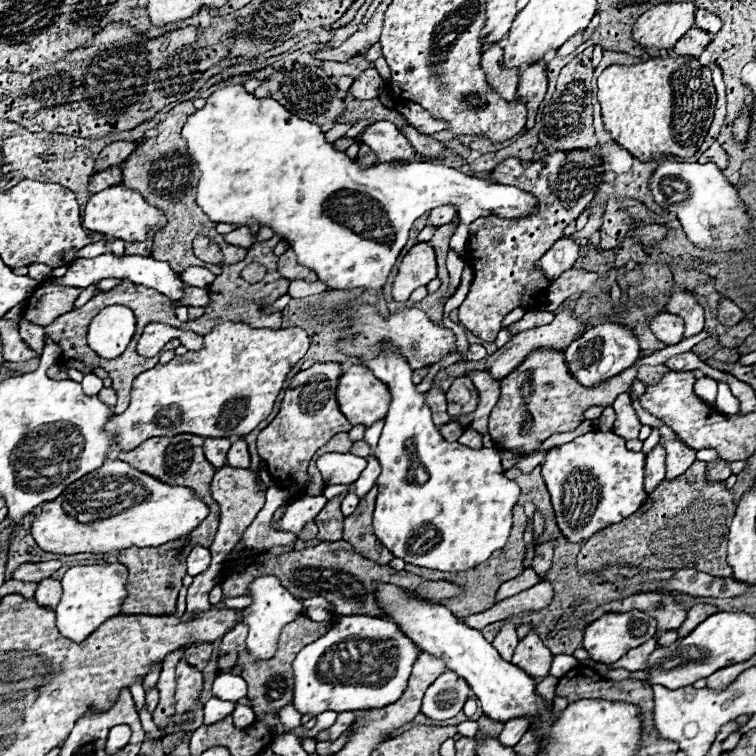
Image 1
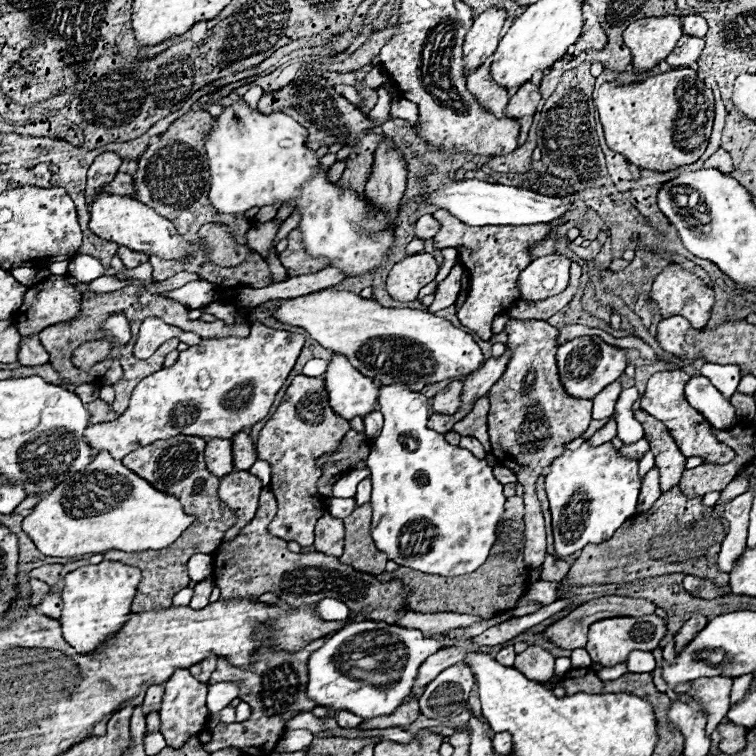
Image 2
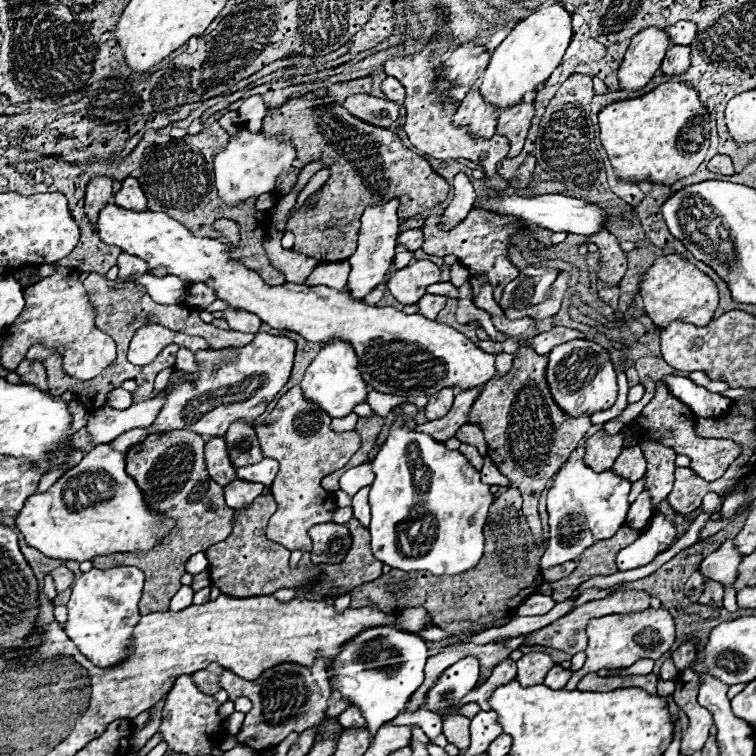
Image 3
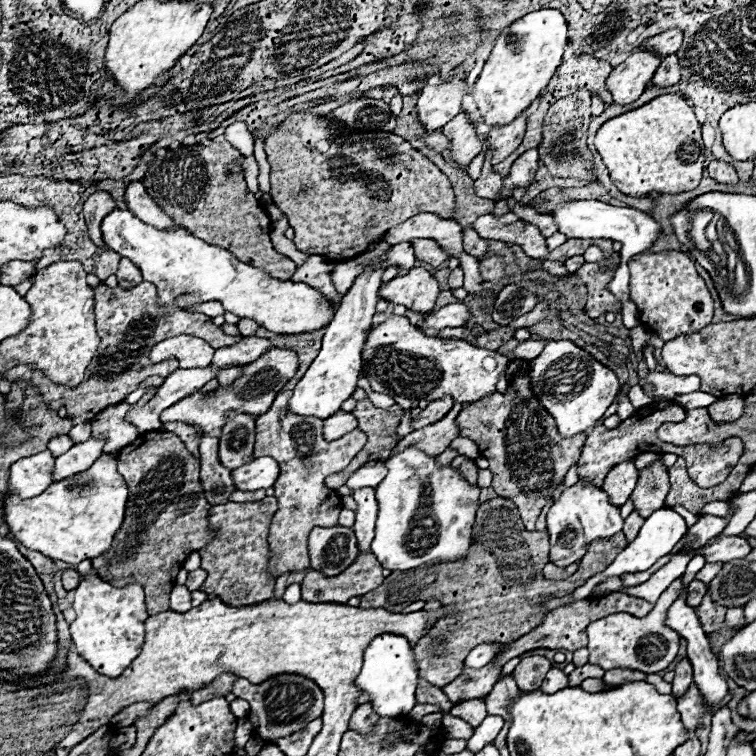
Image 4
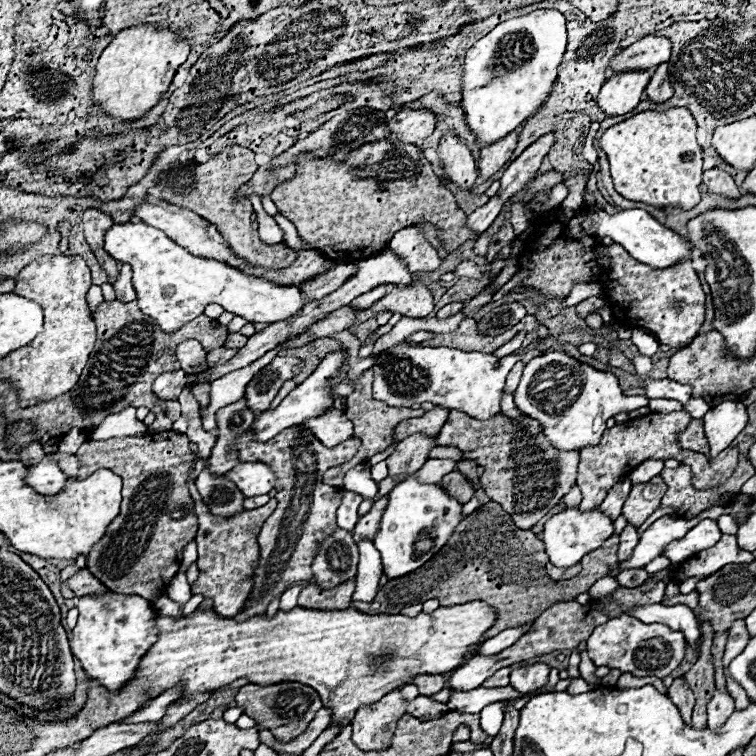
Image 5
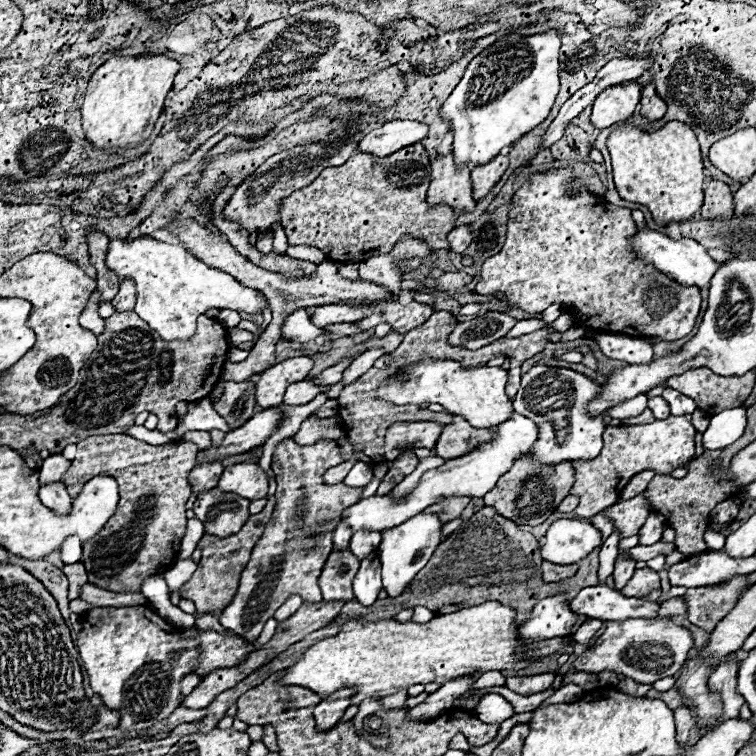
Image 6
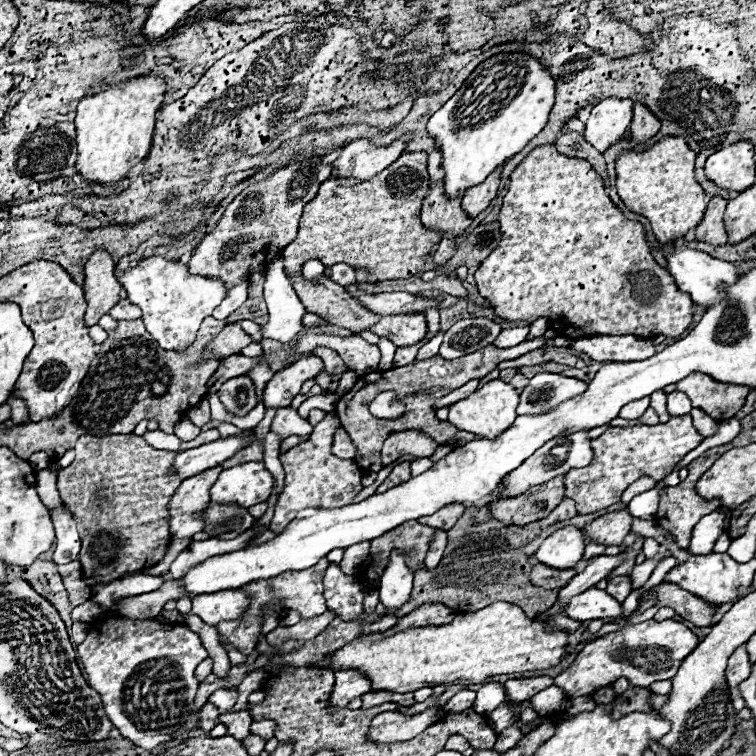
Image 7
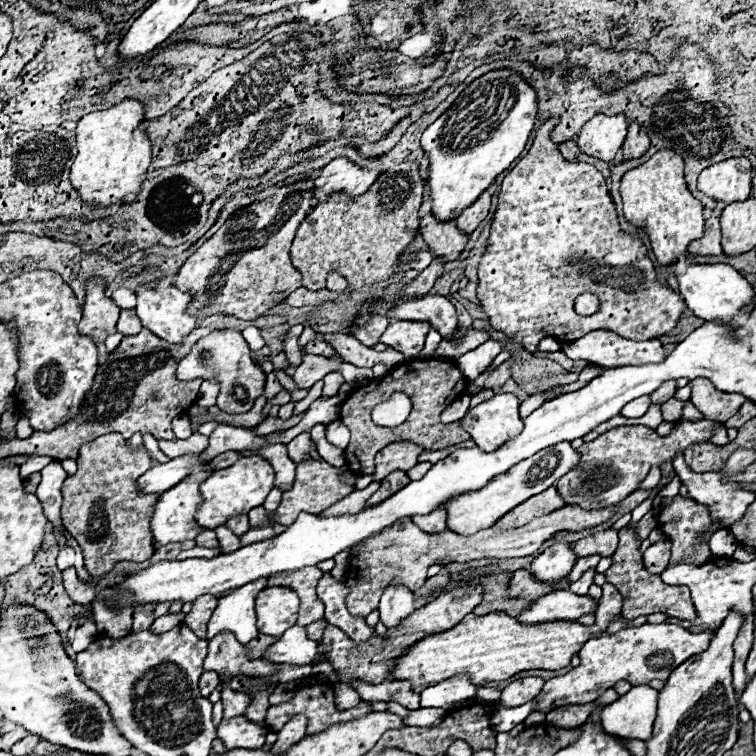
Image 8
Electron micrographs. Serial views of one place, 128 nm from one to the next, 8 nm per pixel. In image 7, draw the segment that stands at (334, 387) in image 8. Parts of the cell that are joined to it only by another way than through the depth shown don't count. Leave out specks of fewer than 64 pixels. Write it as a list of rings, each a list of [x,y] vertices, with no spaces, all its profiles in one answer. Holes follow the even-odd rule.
[[[316,346],[312,352],[324,360],[324,364],[326,364],[326,374],[332,376],[334,382],[338,382],[338,380],[342,378],[342,374],[348,370],[346,364],[342,362],[342,358],[340,358],[334,350],[330,350],[330,348],[326,348],[326,346]]]

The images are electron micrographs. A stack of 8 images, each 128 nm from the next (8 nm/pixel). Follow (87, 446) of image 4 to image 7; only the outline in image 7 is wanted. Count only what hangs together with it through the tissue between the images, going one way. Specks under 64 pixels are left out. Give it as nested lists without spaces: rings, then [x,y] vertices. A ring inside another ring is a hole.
[[[48,468],[40,470],[36,474],[38,474],[36,476],[36,488],[38,488],[42,502],[48,506],[48,510],[60,508],[60,496],[58,496],[58,490],[56,490],[56,476]]]

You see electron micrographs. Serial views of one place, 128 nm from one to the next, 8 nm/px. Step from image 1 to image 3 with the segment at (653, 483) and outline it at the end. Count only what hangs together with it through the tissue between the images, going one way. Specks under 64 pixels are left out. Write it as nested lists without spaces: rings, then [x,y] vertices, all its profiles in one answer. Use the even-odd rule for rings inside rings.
[[[642,492],[636,502],[630,506],[628,516],[626,516],[626,526],[632,530],[644,530],[648,520],[652,518],[652,506],[650,506],[650,496],[648,492]]]

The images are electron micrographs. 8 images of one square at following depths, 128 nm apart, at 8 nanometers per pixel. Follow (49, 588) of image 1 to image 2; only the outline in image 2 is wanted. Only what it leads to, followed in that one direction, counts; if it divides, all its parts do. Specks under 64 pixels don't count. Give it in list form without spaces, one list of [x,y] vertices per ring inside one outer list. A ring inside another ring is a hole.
[[[48,592],[46,594],[46,598],[44,598],[44,602],[42,604],[38,604],[38,608],[36,608],[40,614],[46,614],[46,616],[50,616],[50,618],[54,618],[54,620],[58,620],[60,616],[62,616],[62,598],[60,598],[60,594],[54,594],[54,592]]]

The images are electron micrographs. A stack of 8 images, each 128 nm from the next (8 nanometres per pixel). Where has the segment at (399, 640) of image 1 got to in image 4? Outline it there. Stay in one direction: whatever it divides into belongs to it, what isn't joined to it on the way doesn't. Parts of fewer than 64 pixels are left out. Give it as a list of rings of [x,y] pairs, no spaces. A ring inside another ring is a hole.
[[[382,634],[372,640],[372,644],[364,650],[364,666],[362,672],[356,678],[356,684],[370,694],[370,704],[374,706],[376,714],[380,716],[406,716],[416,700],[414,690],[418,684],[418,672],[416,672],[416,658],[414,650],[408,644],[404,636],[394,634]]]

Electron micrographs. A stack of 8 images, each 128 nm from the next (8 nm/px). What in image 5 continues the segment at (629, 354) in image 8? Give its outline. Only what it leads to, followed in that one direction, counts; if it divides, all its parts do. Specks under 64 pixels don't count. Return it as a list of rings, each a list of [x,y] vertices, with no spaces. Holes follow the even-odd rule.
[[[634,354],[632,358],[630,358],[630,362],[634,364],[634,368],[636,368],[636,374],[638,376],[642,376],[642,378],[646,378],[648,374],[650,374],[650,366],[652,366],[652,362],[650,362],[650,358],[648,356],[644,356],[644,354]]]

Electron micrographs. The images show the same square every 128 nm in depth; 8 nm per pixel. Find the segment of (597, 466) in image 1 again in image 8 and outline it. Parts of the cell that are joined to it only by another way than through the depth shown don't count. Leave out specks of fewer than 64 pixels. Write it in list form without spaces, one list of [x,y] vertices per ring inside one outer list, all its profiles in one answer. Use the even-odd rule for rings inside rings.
[[[556,542],[534,558],[534,562],[530,564],[530,572],[532,576],[536,576],[536,580],[562,580],[570,574],[574,564],[576,556],[572,552],[572,546]]]

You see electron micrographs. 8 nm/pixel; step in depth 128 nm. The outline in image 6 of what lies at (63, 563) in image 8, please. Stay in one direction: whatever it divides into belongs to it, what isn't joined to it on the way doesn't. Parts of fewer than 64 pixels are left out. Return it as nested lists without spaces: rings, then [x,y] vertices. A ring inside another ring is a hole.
[[[54,482],[48,486],[40,488],[40,500],[44,506],[52,508],[52,512],[56,514],[68,514],[72,508],[72,498],[68,496],[66,488],[62,486],[62,482]],[[70,536],[68,540],[64,540],[62,548],[60,548],[60,558],[64,564],[76,564],[80,562],[82,556],[82,544],[78,540],[78,536]]]

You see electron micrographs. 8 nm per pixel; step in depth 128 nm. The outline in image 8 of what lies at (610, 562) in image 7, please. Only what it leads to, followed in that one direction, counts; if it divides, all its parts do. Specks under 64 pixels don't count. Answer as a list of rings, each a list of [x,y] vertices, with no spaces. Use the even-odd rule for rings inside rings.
[[[588,570],[588,572],[584,572],[584,576],[578,580],[578,582],[574,582],[574,584],[570,584],[568,586],[568,590],[570,592],[576,592],[576,594],[586,594],[588,592],[588,588],[592,586],[592,580],[594,580],[594,574],[596,574],[596,570]]]

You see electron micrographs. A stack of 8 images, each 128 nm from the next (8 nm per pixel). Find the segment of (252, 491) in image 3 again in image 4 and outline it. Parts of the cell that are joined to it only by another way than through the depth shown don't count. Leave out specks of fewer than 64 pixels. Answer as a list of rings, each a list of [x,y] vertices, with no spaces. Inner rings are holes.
[[[236,490],[230,496],[230,502],[238,502],[238,504],[242,504],[242,502],[256,502],[256,500],[264,500],[264,496],[266,496],[264,490],[258,490],[258,492],[240,492],[240,490]]]

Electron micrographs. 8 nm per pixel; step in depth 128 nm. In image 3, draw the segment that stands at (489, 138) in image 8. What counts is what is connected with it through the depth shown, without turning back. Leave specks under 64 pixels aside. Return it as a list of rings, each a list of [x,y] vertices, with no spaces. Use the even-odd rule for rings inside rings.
[[[544,4],[526,20],[518,22],[506,40],[492,52],[490,64],[484,70],[480,94],[488,104],[496,104],[496,110],[518,104],[526,92],[538,90],[550,74],[560,66],[562,56],[572,40],[572,20],[566,8],[560,4]]]

